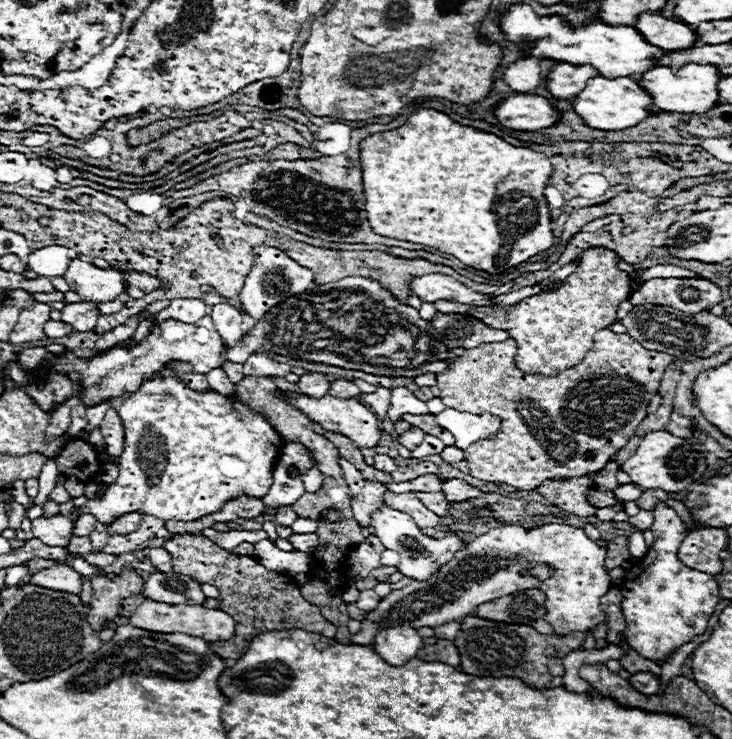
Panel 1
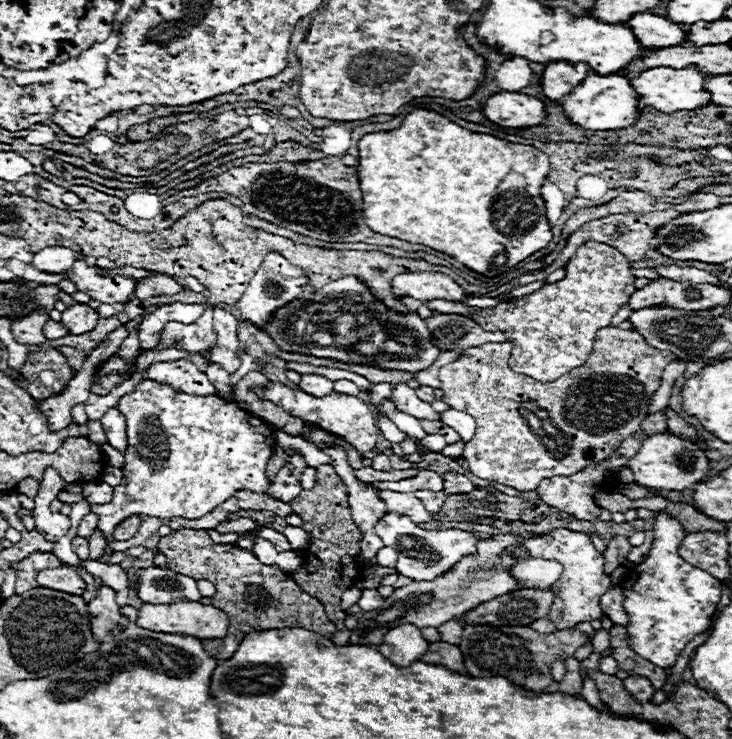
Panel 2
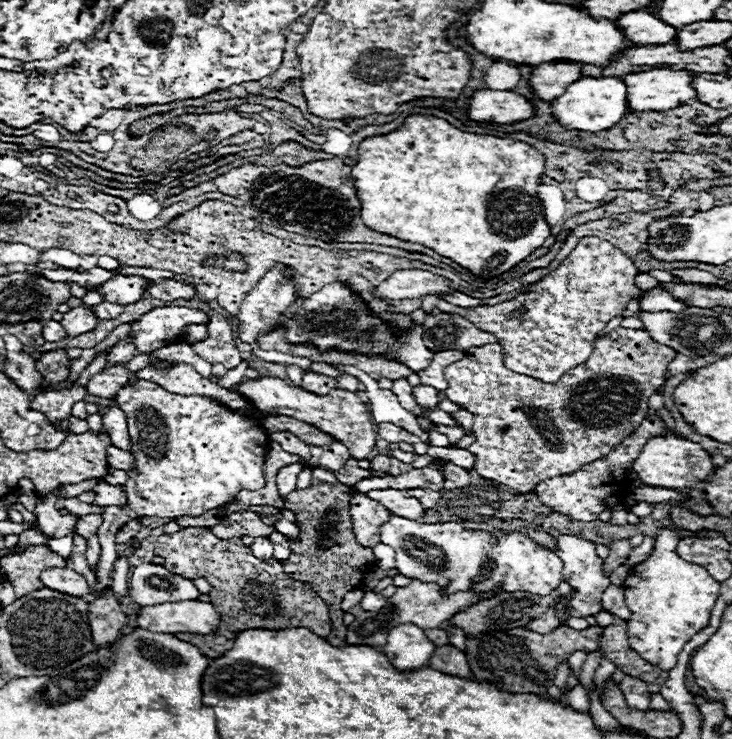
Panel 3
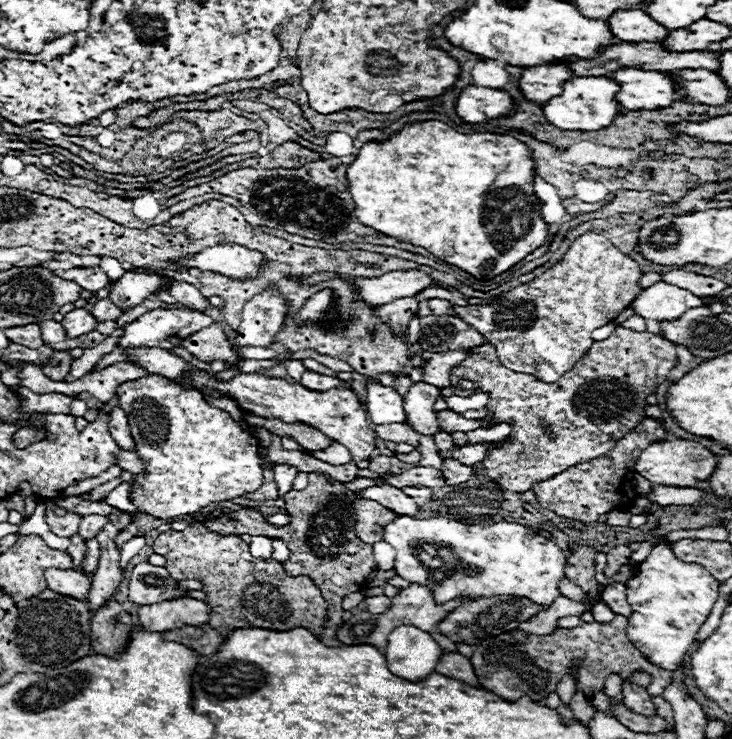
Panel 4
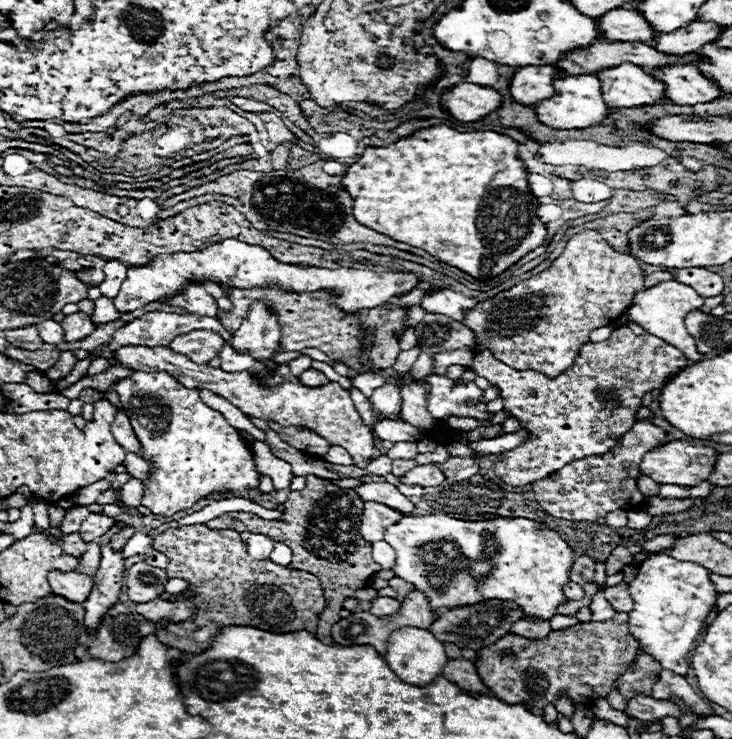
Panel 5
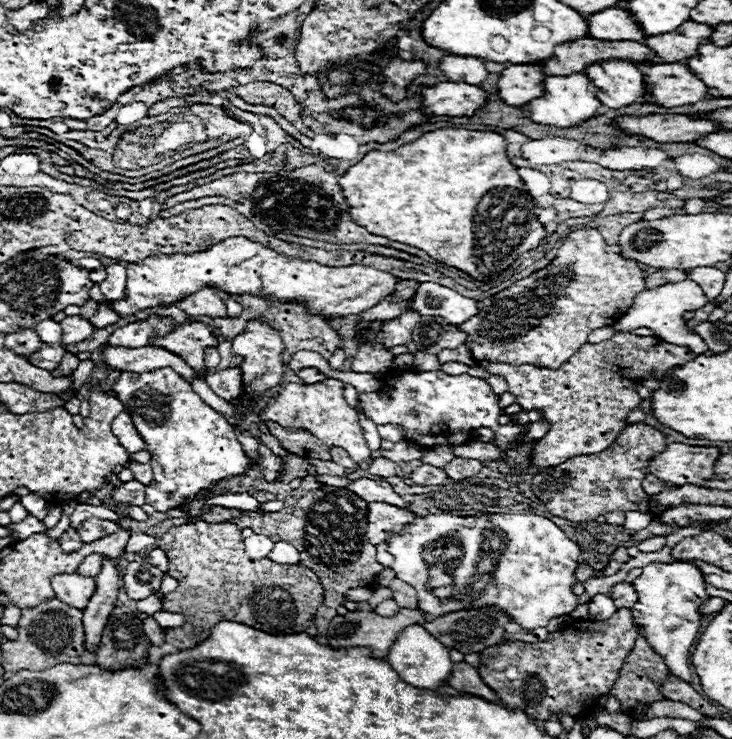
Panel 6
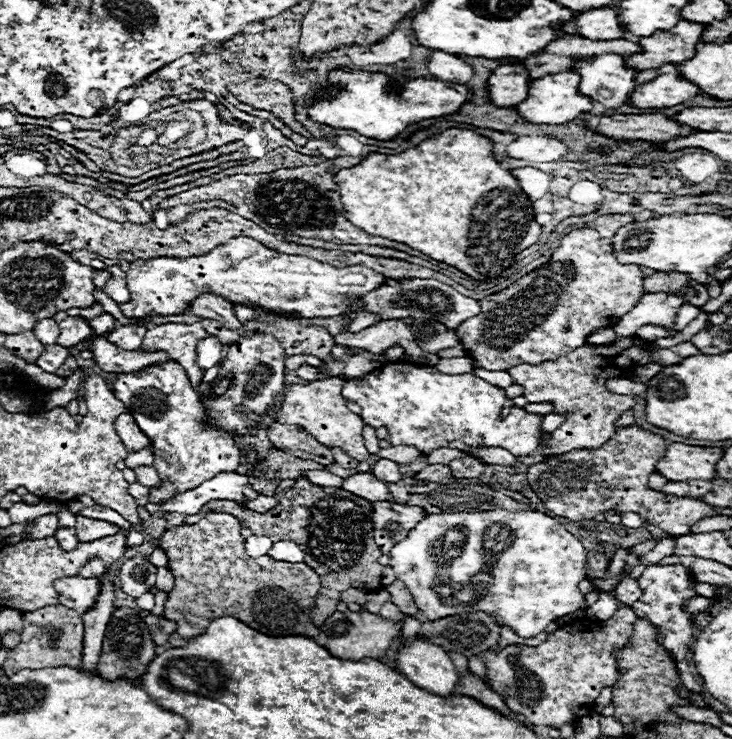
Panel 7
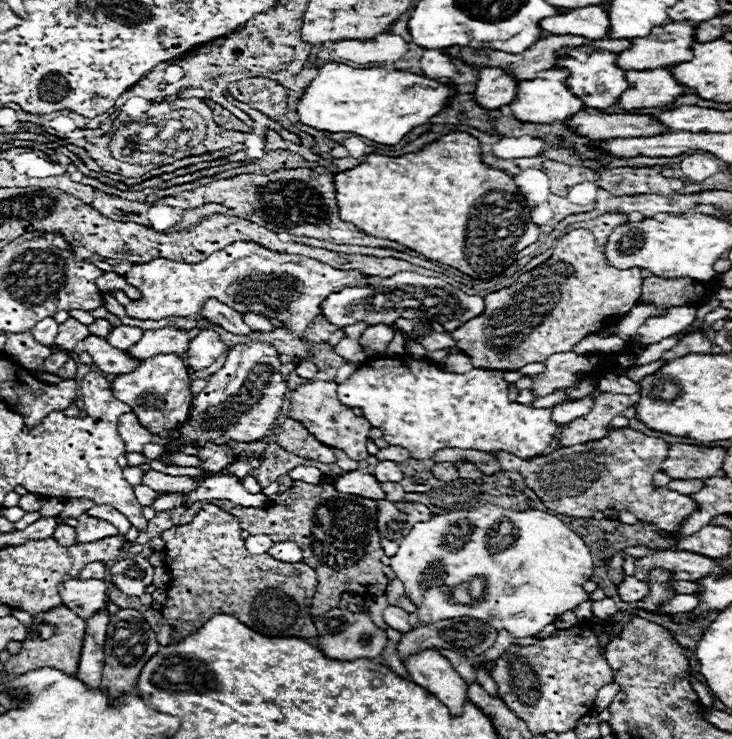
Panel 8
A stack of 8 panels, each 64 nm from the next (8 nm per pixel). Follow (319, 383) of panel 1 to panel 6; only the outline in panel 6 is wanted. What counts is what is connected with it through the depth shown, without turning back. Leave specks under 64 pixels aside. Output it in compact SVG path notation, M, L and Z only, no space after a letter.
M302 368L296 374L298 374L298 378L302 378L304 384L314 384L314 382L322 382L324 380L324 374L318 372L316 368Z

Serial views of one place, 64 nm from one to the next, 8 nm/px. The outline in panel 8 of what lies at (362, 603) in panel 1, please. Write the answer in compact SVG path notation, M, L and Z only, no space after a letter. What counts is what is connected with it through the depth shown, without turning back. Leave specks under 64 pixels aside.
M388 606L388 608L384 610L384 620L386 620L394 630L398 630L400 634L406 634L406 632L412 630L412 626L410 626L410 622L408 622L408 612L404 612L404 610L398 608L398 606Z

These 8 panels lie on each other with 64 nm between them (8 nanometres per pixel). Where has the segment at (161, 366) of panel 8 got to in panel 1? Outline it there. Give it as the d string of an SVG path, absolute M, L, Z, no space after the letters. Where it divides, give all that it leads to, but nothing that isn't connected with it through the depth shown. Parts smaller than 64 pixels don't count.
M154 378L150 382L144 382L134 394L126 396L122 406L118 408L118 414L124 422L124 454L120 454L120 462L118 462L118 468L120 468L120 476L118 480L108 488L108 492L102 496L102 498L96 498L96 500L88 500L80 512L82 514L96 514L98 522L104 524L106 528L110 528L110 524L124 516L124 514L130 514L130 512L140 512L140 514L152 514L160 520L182 520L182 522L190 522L190 520L198 520L206 514L214 514L216 510L220 510L228 500L234 500L238 498L238 494L246 494L246 496L266 496L266 492L270 490L270 484L272 484L272 466L274 462L278 460L278 456L282 454L282 438L280 434L270 426L270 422L258 414L258 412L252 412L248 406L244 406L242 402L238 402L234 396L222 396L214 390L210 392L194 392L190 388L186 388L182 382L178 382L176 378Z

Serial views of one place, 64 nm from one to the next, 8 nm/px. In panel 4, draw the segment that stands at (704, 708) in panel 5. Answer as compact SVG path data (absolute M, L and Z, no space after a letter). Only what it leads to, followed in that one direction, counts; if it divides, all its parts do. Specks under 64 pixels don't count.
M616 614L616 618L608 624L600 624L600 622L584 622L582 626L576 628L558 628L548 636L528 636L524 632L512 630L508 634L500 634L496 638L488 638L488 642L482 642L480 646L474 648L474 656L470 658L482 686L494 694L498 694L500 698L514 702L522 696L530 696L534 702L542 702L550 692L556 690L560 678L564 674L574 674L572 672L572 662L578 660L580 668L576 672L576 688L582 690L586 694L586 698L592 698L598 690L604 690L604 682L610 674L620 674L622 678L626 678L628 674L632 674L634 670L648 670L652 674L652 696L662 696L664 688L672 682L672 672L658 668L654 664L650 664L640 650L628 640L626 636L626 626L628 626L628 618Z

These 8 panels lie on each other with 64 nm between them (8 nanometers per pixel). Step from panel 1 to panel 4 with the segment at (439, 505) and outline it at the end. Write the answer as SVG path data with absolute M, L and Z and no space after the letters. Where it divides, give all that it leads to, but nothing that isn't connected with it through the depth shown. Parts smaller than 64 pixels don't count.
M402 488L402 492L406 496L412 496L418 504L426 504L430 500L430 496L432 496L428 488Z

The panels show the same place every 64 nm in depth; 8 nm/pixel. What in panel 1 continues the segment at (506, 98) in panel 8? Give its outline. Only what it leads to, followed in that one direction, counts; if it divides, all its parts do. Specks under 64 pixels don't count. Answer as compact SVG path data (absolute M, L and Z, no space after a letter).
M558 62L556 66L550 68L546 86L554 98L568 100L576 96L580 90L584 90L586 82L596 76L598 72L588 66L588 64L568 64L568 62Z

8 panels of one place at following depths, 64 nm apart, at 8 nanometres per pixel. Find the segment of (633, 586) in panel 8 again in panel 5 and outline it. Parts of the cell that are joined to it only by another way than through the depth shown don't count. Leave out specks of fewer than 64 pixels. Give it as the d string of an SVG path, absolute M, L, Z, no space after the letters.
M620 582L616 586L606 588L604 596L614 606L616 612L630 612L632 606L634 606L634 600L630 596L630 586L626 582Z

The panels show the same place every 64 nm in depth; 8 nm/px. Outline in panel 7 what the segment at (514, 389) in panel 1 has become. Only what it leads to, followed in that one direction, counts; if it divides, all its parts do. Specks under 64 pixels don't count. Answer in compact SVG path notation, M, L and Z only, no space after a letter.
M616 338L614 340L614 346L612 348L606 348L606 346L598 346L598 348L588 348L588 346L580 346L576 348L572 354L566 354L566 356L560 356L556 360L548 360L548 362L542 362L538 366L516 366L512 370L508 370L514 378L514 384L522 384L524 386L524 396L528 398L528 402L554 402L554 410L556 412L570 412L568 420L556 428L546 446L544 446L544 452L546 452L546 458L550 456L556 456L556 454L564 454L566 450L576 450L576 448L596 448L596 446L602 446L604 442L608 442L608 438L616 432L616 426L614 426L614 420L618 420L622 416L622 412L630 410L636 400L632 396L620 396L620 394L610 394L606 388L604 388L604 382L606 378L622 378L626 376L626 370L632 368L632 366L644 366L648 362L656 362L660 366L670 366L670 364L676 364L678 360L682 358L688 358L692 354L700 354L700 350L692 344L692 342L684 342L684 346L674 346L674 348L664 348L664 350L658 350L654 354L654 358L648 358L646 350L648 350L650 342L644 342L640 338Z

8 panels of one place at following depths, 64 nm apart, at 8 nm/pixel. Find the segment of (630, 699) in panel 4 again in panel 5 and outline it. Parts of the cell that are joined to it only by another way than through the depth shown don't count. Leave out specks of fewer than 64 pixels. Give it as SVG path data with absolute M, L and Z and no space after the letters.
M636 696L628 702L626 710L624 710L628 716L632 718L638 718L638 720L662 720L666 716L682 716L686 714L684 708L676 706L674 702L670 700L654 700L654 698L648 698L648 696Z

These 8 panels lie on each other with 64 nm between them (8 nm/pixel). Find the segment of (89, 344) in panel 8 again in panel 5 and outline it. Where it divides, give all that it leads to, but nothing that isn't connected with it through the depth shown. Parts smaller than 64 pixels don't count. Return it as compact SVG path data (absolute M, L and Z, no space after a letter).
M124 346L120 350L112 352L114 362L122 364L132 370L142 370L142 372L156 372L156 370L168 370L168 374L176 374L184 386L192 388L206 388L212 390L214 394L230 400L234 406L238 406L244 414L260 420L270 420L278 422L280 426L302 426L318 436L322 436L330 446L342 446L348 450L348 454L354 458L354 462L366 462L372 458L374 442L368 426L362 424L350 394L338 384L338 382L328 382L326 386L304 386L304 384L292 384L284 382L278 386L264 386L252 378L250 372L224 372L220 368L210 368L210 366L198 366L192 360L188 360L184 354L176 354L168 350L166 346Z

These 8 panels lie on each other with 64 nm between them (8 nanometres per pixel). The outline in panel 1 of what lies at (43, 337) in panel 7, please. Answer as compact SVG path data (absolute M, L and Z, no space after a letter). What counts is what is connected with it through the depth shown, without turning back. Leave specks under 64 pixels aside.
M48 320L46 326L44 326L44 332L48 338L62 338L62 336L68 336L72 332L72 328L64 322L56 322L56 320Z

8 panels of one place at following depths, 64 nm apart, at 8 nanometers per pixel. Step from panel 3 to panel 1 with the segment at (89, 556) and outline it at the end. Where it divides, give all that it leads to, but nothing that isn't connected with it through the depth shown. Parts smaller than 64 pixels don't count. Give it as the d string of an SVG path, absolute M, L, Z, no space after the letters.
M96 524L96 530L90 534L90 544L92 544L92 552L100 552L104 546L106 546L106 542L108 542L108 538L110 538L110 532L104 528L104 526L100 526L100 524Z

